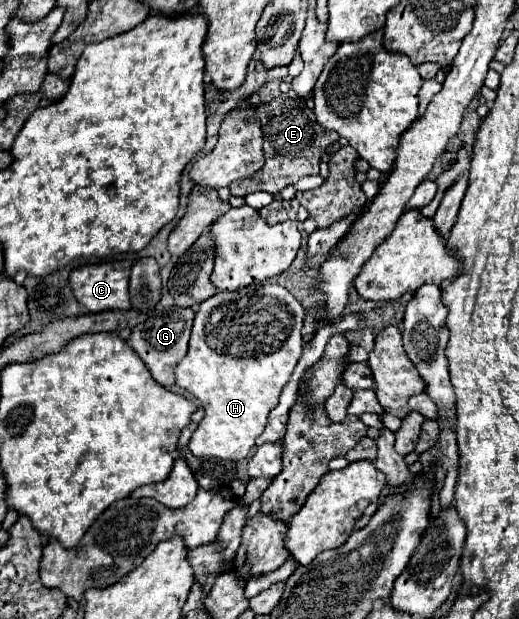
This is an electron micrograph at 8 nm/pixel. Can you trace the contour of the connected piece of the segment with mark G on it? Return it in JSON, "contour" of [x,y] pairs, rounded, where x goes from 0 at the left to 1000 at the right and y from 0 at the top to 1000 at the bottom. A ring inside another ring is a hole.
{"contour":[[[335,493],[335,496],[320,499],[312,509],[289,512],[277,525],[266,525],[254,535],[250,548],[247,548],[254,564],[262,564],[262,570],[274,577],[274,583],[285,590],[293,609],[316,625],[328,625],[328,622],[339,619],[335,593],[355,580],[355,574],[362,567],[370,519],[374,519],[374,502],[370,499],[355,499],[355,496]]]}

